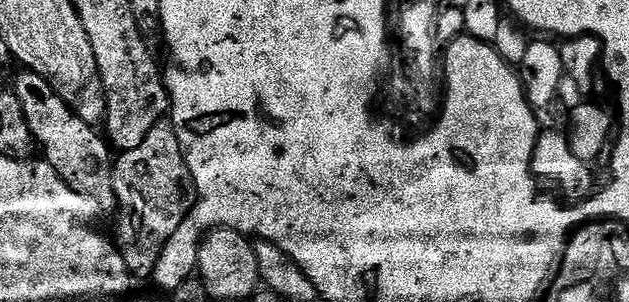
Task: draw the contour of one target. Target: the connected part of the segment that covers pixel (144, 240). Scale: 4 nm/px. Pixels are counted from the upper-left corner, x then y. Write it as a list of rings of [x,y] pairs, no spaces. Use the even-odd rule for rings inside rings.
[[[169,123],[158,124],[136,146],[136,150],[121,153],[114,160],[114,189],[116,190],[116,217],[118,216],[118,253],[124,258],[126,272],[131,277],[149,281],[156,270],[156,262],[160,262],[160,254],[164,254],[164,246],[168,246],[168,238],[176,234],[186,215],[192,210],[196,199],[194,179],[188,170],[188,162],[184,162],[184,154],[180,150],[180,138],[176,138],[173,127]]]

